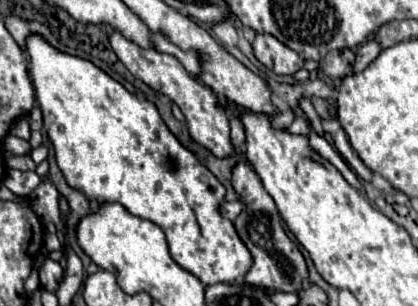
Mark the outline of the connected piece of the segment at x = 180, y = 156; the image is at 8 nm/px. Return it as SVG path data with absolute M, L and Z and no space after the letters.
M38 34L28 38L28 56L30 78L42 108L44 128L56 146L56 162L66 182L80 190L88 200L96 200L98 204L118 202L134 216L142 216L158 224L168 238L172 258L188 272L194 272L194 276L198 276L206 286L244 278L252 266L252 256L240 240L234 224L220 214L226 188L188 148L176 140L162 122L158 108L148 100L138 100L92 62L54 50Z

